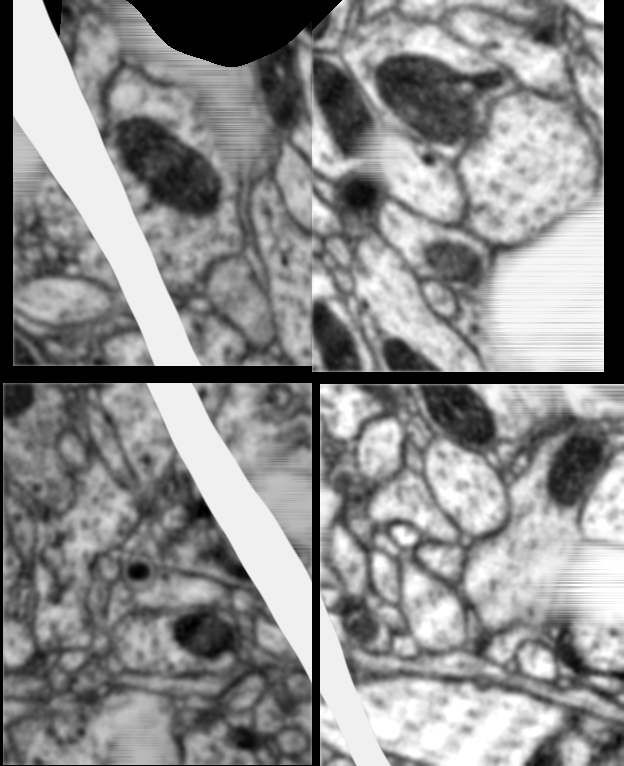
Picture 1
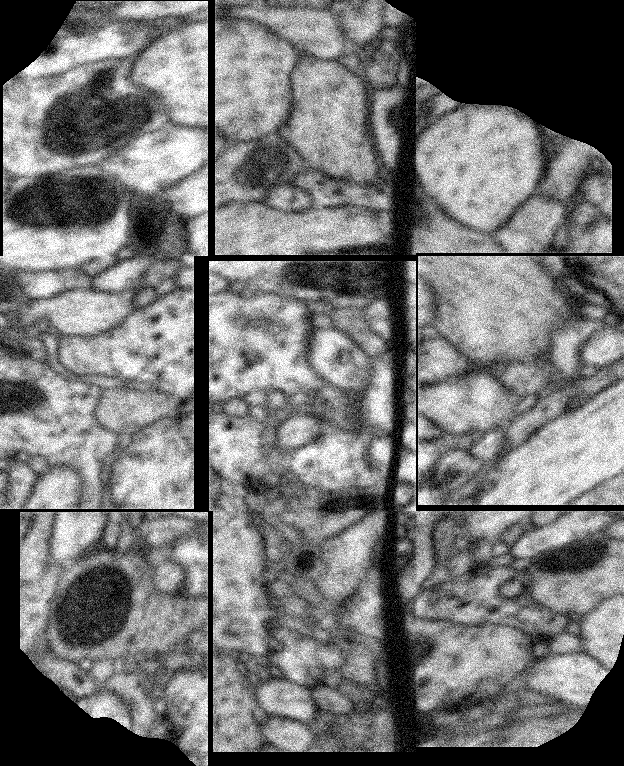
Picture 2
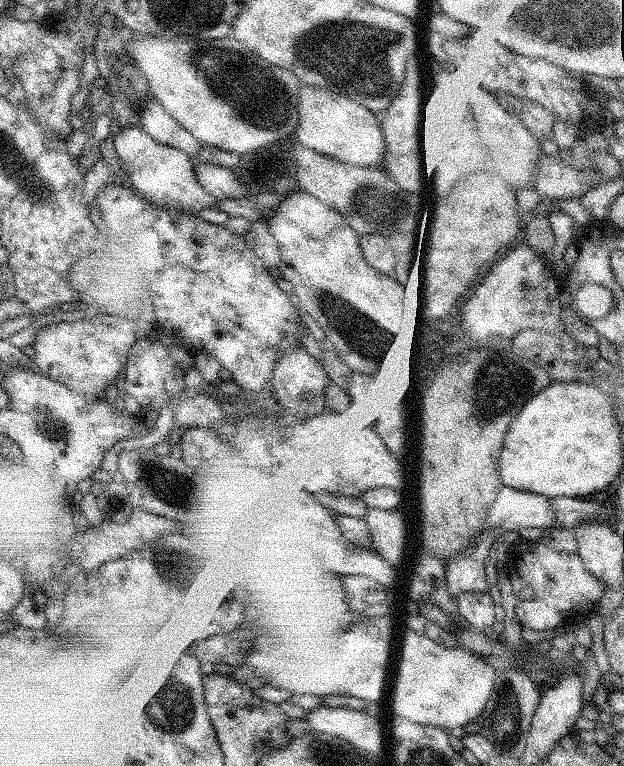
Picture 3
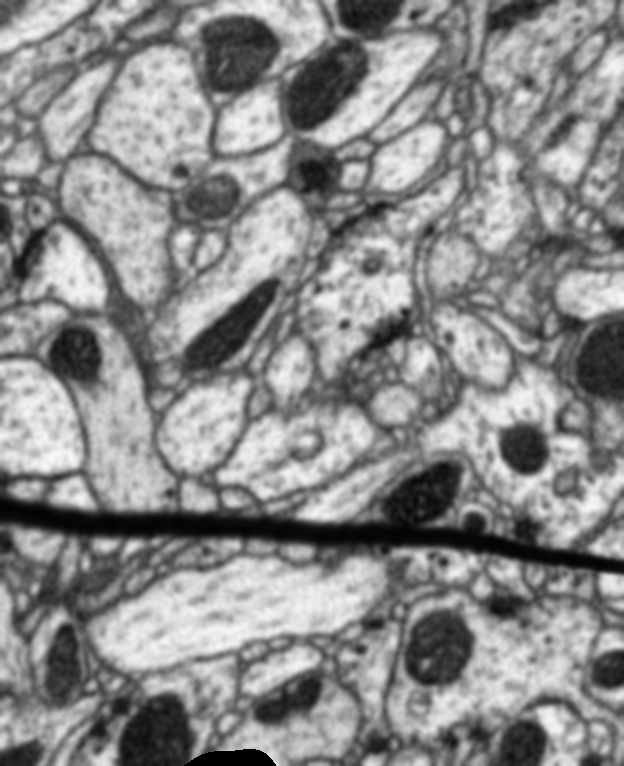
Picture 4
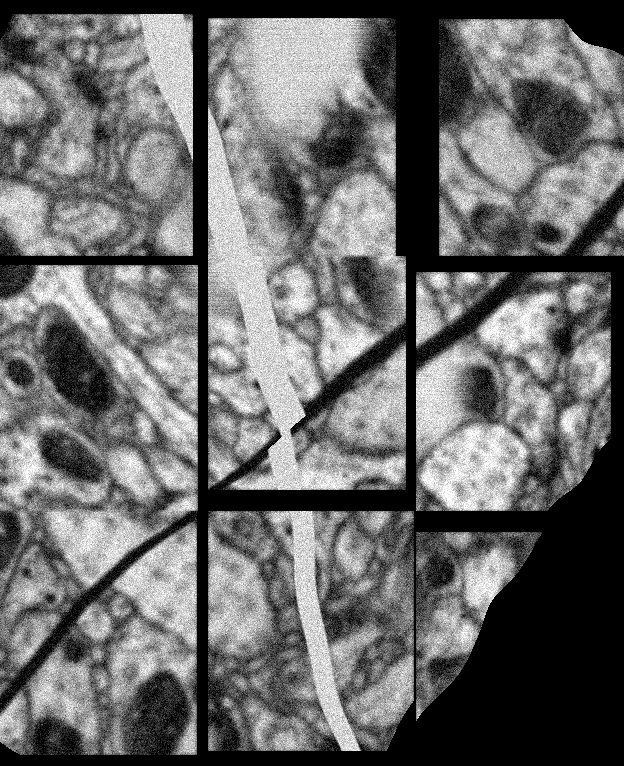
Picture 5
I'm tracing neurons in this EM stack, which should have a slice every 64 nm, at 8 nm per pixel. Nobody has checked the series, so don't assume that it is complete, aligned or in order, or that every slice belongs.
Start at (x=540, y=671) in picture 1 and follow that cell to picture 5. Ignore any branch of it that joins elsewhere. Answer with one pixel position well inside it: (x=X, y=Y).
(x=354, y=554)

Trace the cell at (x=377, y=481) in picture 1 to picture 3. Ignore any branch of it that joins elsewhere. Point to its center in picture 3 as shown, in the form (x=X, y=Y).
(x=298, y=383)

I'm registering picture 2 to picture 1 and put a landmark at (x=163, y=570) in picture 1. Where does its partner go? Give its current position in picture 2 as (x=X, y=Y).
(x=323, y=544)

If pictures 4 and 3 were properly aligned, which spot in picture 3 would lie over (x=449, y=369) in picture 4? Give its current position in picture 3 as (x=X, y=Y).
(x=120, y=371)

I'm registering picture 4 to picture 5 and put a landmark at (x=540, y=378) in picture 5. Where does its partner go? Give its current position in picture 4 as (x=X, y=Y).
(x=23, y=300)

